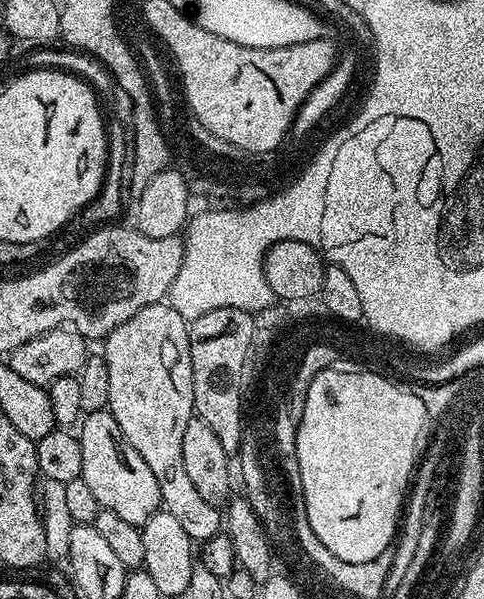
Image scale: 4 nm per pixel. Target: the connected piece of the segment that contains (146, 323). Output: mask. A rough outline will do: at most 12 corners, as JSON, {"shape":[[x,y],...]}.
{"shape":[[168,302],[111,330],[107,410],[194,542],[223,528],[183,467],[189,324]]}

